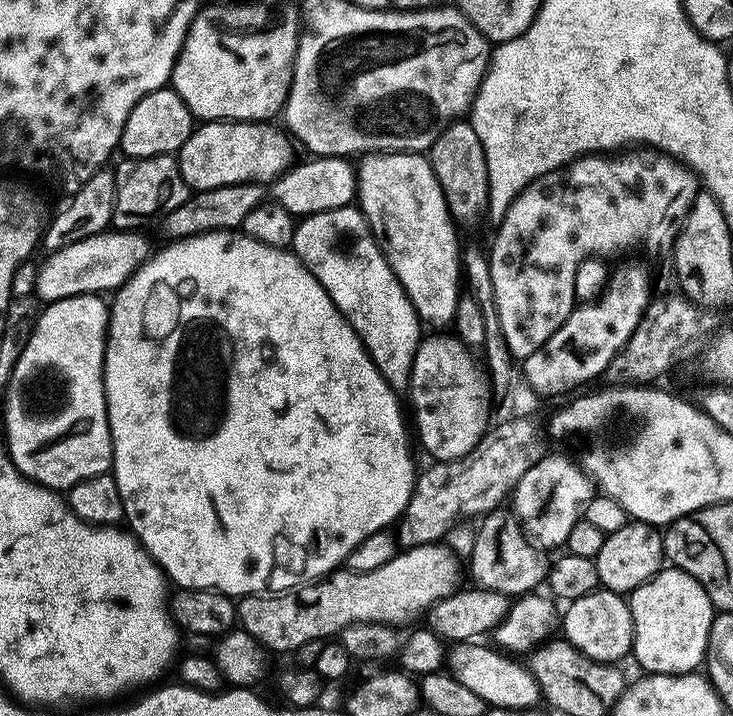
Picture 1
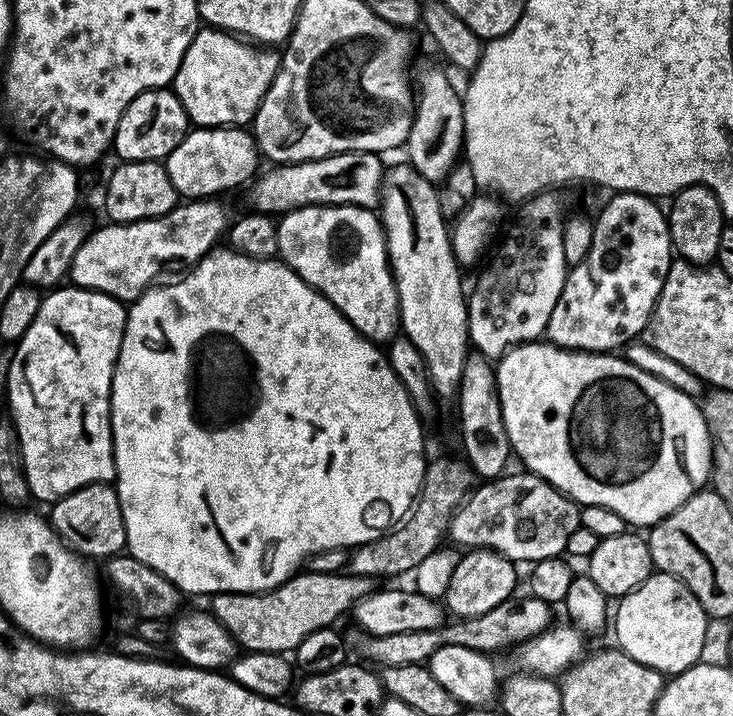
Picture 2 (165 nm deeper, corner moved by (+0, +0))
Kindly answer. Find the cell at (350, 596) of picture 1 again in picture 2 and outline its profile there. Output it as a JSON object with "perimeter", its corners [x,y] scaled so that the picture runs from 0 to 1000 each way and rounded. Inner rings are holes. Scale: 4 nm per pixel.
{"perimeter":[[[415,796],[367,827],[296,827],[288,834],[286,855],[312,881],[329,906],[338,911],[393,913],[408,902],[412,891],[428,885],[428,880],[454,876],[460,870],[457,866],[468,855],[479,856],[487,841],[509,825],[509,811],[501,804],[482,804],[462,799],[434,802]]]}

